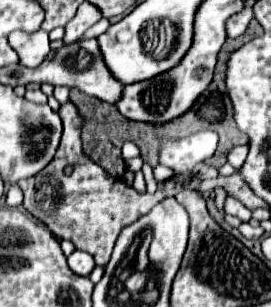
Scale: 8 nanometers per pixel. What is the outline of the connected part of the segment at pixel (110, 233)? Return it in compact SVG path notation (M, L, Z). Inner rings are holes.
M71 101L61 105L59 115L63 119L61 145L55 153L55 159L39 175L19 181L19 187L25 193L23 205L35 219L45 223L59 239L73 241L79 251L87 251L99 267L105 267L109 263L119 231L131 225L133 221L137 221L141 215L149 213L151 207L165 197L165 191L157 191L151 195L147 191L139 193L135 189L125 189L123 181L119 183L119 179L109 175L103 168L100 180L95 183L91 177L85 177L85 185L91 185L91 189L77 187L79 175L81 175L77 173L77 165L81 169L81 155L83 155L83 149L81 149L83 117L79 115L75 103ZM65 165L75 165L75 171L69 177L63 173Z

